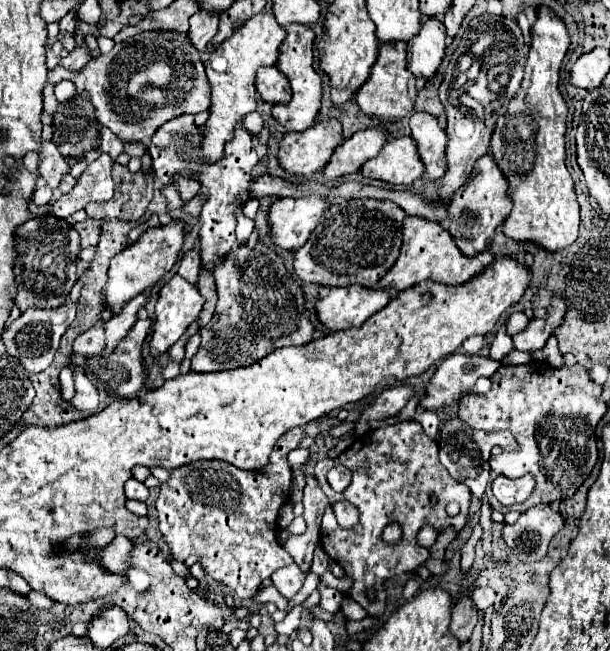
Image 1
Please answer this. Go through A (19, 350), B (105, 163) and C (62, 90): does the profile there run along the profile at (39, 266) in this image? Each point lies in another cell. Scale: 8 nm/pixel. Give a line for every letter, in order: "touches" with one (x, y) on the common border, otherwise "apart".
A: touches (44, 307)
B: touches (60, 217)
C: apart

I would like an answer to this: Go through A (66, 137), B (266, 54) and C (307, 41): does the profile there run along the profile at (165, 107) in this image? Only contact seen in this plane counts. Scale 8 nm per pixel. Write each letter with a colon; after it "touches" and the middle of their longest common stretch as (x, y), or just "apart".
A: touches (94, 113)
B: touches (209, 84)
C: apart

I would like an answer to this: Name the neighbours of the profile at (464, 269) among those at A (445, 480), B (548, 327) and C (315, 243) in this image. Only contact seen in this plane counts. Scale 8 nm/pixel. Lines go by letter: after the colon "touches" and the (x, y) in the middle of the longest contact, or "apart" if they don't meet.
A: apart
B: apart
C: touches (399, 252)

